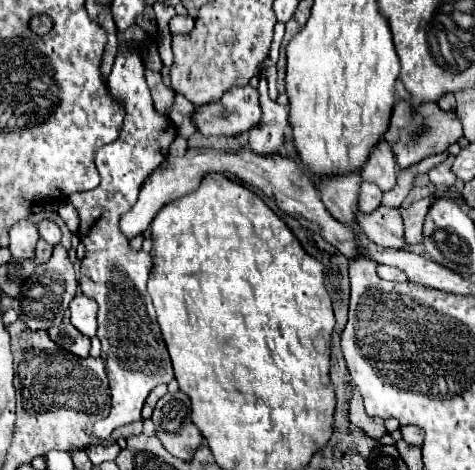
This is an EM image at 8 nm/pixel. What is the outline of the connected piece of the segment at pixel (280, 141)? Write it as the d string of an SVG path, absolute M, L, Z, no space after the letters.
M260 76L258 92L262 104L262 118L258 126L250 130L250 146L260 156L278 154L286 142L286 132L290 128L288 108L268 98L268 80L264 76Z

